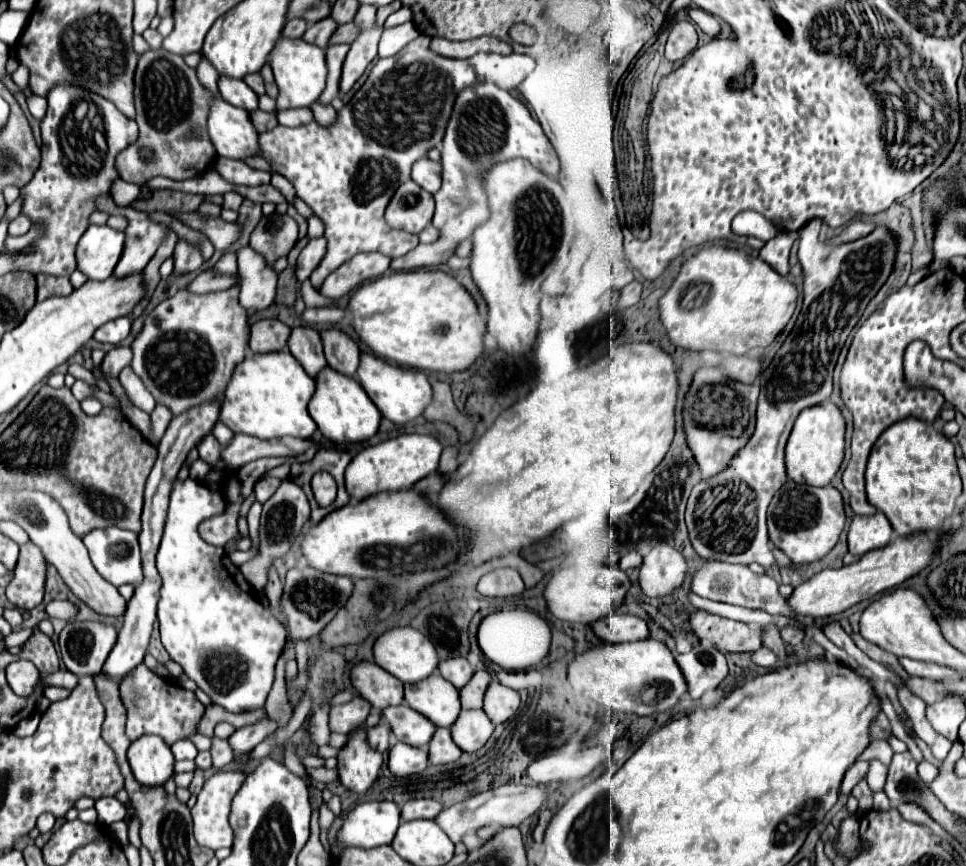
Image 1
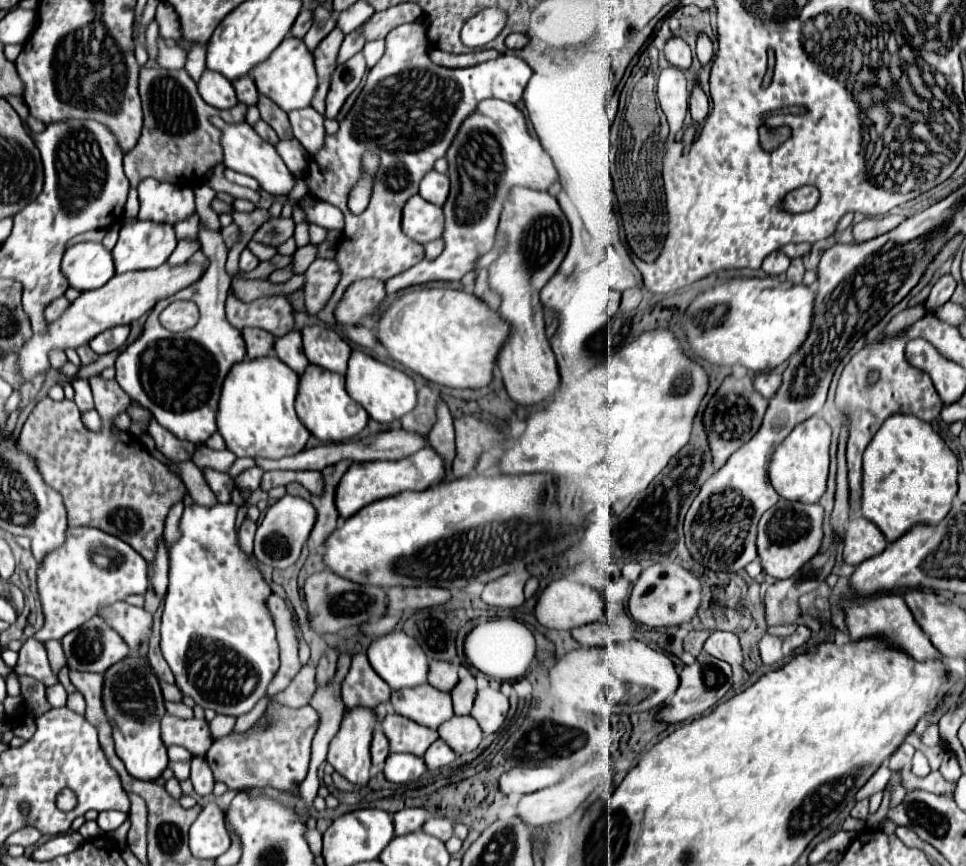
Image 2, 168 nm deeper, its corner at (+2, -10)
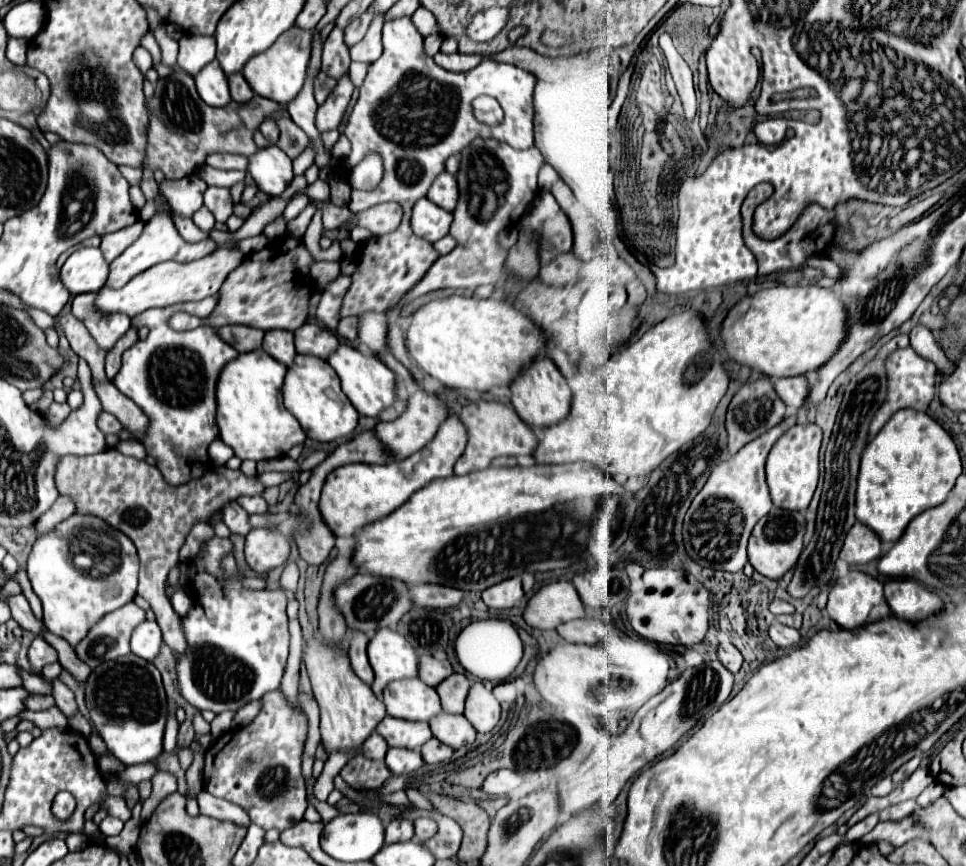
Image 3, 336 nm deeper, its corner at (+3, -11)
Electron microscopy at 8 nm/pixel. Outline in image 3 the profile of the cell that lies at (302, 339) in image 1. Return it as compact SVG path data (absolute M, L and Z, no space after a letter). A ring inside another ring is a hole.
M283 329L267 331L263 339L263 351L267 351L273 359L289 367L293 363L293 357L297 355L295 345L293 345L293 333L283 331Z

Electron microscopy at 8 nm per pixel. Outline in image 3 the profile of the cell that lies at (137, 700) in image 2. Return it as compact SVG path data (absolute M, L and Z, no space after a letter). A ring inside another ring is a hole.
M125 655L119 659L113 659L109 663L101 663L101 667L95 667L85 681L85 703L89 709L89 719L93 727L103 737L107 749L125 765L139 765L153 761L161 749L163 749L163 729L167 721L167 699L165 689L161 683L161 675L157 667L137 655Z

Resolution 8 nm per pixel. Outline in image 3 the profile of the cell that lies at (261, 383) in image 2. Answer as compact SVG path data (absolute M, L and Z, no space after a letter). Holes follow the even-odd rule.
M249 351L237 355L223 367L217 381L217 427L219 437L233 447L239 459L275 459L287 455L293 445L305 441L305 433L299 421L285 409L281 397L281 385L287 367L277 363L265 351Z

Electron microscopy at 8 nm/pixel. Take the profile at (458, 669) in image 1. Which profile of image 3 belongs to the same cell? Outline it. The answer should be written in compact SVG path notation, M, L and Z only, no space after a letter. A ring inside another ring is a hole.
M421 655L419 657L419 679L423 683L427 683L429 687L437 687L451 673L453 673L453 669L449 663L437 661L433 655Z

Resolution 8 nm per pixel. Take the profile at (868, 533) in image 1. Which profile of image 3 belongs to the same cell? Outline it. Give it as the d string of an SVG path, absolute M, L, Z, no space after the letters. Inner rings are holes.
M855 523L845 537L845 545L839 555L849 565L865 565L881 557L881 539L863 523Z

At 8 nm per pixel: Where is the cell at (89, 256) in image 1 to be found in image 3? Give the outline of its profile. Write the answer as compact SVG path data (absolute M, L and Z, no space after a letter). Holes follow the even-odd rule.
M83 247L77 249L61 269L61 283L71 295L99 291L109 275L109 263L105 261L101 249Z

